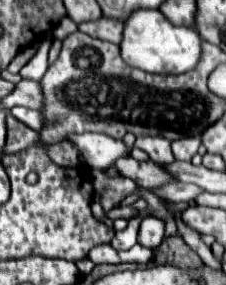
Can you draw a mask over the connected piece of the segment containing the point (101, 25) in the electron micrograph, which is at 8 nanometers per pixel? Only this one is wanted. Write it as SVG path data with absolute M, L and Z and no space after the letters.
M100 17L96 21L84 21L78 23L78 31L102 39L102 41L110 41L110 43L120 43L122 39L122 21L112 19L112 17Z

